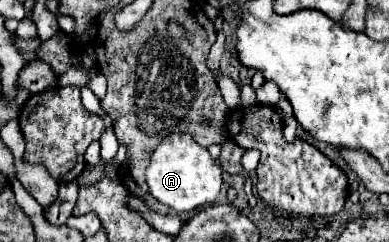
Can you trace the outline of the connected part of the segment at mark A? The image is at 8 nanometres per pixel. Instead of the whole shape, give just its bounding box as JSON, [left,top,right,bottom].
[147,134,221,214]

